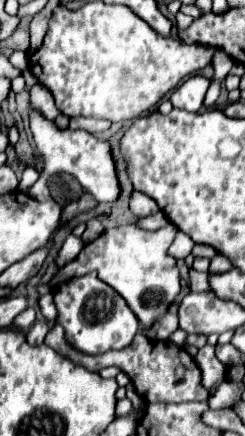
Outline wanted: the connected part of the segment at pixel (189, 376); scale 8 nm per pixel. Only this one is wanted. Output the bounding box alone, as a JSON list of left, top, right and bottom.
[44,324,208,402]

